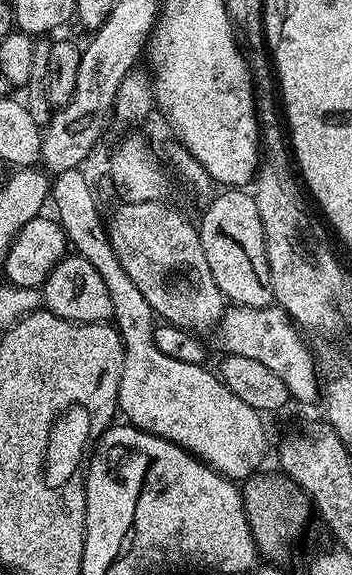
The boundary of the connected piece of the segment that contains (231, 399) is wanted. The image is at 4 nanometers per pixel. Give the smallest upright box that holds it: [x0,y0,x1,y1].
[50,168,269,483]

